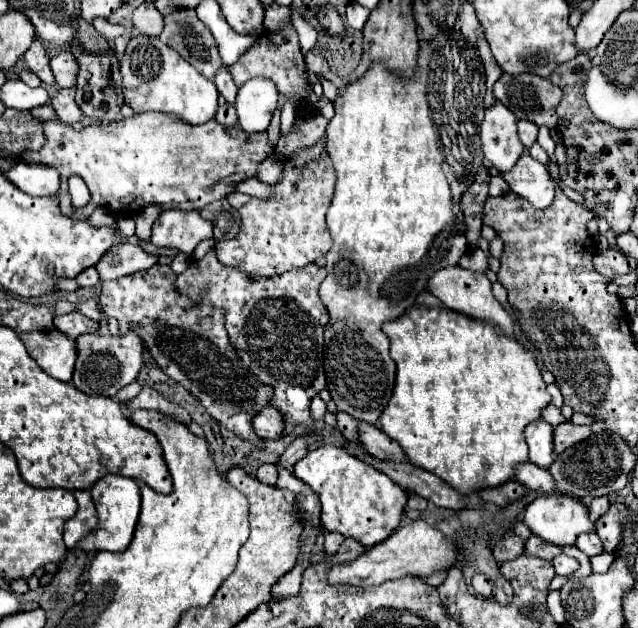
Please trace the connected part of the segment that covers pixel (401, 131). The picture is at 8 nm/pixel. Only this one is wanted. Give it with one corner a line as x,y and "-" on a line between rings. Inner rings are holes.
450,31
446,35
440,35
440,39
432,39
432,43
422,43
420,45
420,53
418,53
418,71
412,79
400,79
396,75
392,75
390,71
384,71
384,67
380,65
372,65
368,69
368,73
364,75
364,79
358,79
356,83
344,87
338,91
338,99
334,103
336,107
336,115
332,117
332,121
328,123
328,131
326,131
326,151
334,163
334,171
336,171
336,189
334,189
334,197
330,203
330,209
326,213
326,225
330,229
332,235
332,249
326,253
326,279
320,285
320,299
324,303
324,307
328,309
328,313
332,315
330,323
326,325
324,331
324,369
326,369
326,379
328,379
328,391
332,395
332,401
336,403
338,411
344,411
348,415
352,415
358,421
366,421
366,423
376,423
380,413
384,411
384,407
390,401
392,389
394,389
394,377
396,377
396,363
392,361
388,349
390,349
390,339
386,337
386,333
382,331
382,325
386,321
394,321
400,315
404,315
410,307
416,307
416,297
426,291
428,279
450,265
458,265
460,257
466,253
468,243
466,239
462,239
462,233
456,229
456,219
460,217
460,195
464,193
464,187
468,185
468,179
472,179
472,175
476,175
476,171
480,169
480,163
484,161
482,151
480,151
480,123
484,117
484,107
482,107
482,99
486,93
486,79
484,79
484,67
482,61
476,57
476,49
468,47
468,43
464,43
464,37
458,31
-
430,87
434,87
432,91
444,93
444,99
432,99
430,101

